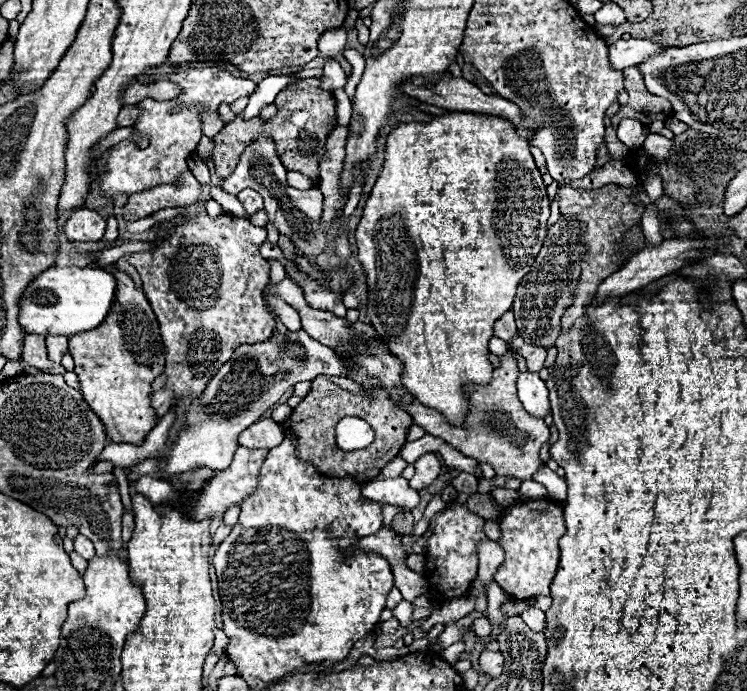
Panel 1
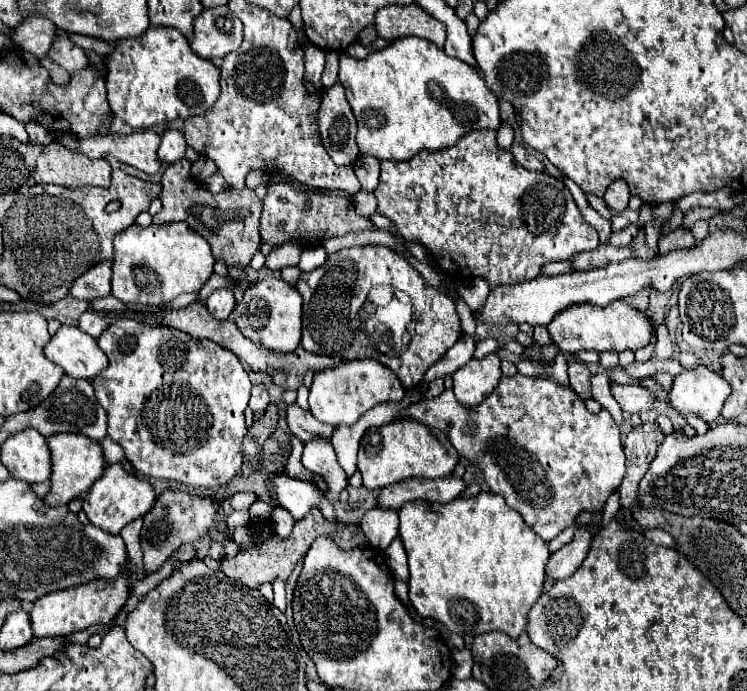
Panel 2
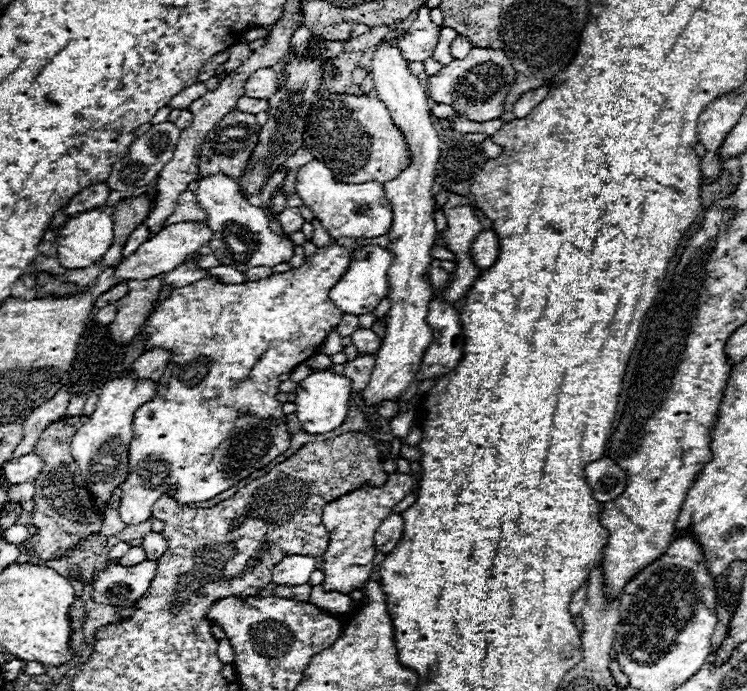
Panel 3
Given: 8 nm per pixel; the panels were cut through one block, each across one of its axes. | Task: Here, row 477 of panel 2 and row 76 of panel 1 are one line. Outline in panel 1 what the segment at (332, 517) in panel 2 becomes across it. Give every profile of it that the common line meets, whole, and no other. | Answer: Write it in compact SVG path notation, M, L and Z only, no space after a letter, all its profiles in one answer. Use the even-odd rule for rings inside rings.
M268 76L268 78L264 78L264 80L256 86L256 92L250 96L248 106L246 106L244 112L242 112L242 118L244 118L244 120L250 120L250 118L258 116L260 108L266 106L266 104L272 104L274 98L276 98L276 94L278 94L280 90L284 90L284 88L286 88L288 84L292 84L292 82L296 82L292 76Z

